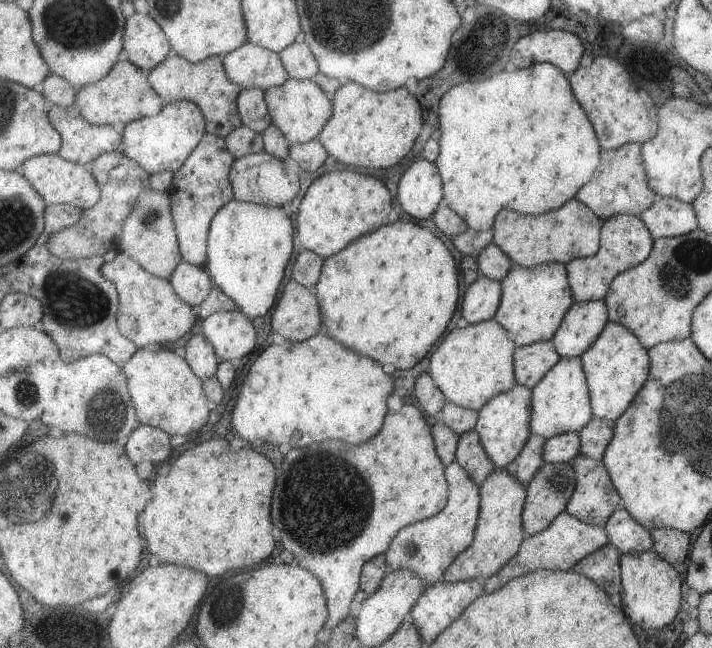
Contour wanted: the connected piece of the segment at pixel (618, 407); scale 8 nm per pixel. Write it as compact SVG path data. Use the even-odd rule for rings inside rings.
M615 321L605 323L604 330L595 342L580 356L588 397L592 406L592 418L616 422L640 393L649 371L649 357L646 348L631 330Z

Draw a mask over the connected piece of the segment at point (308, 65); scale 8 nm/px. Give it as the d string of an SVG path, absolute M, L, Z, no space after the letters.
M306 41L295 42L280 54L291 79L313 79L320 72L319 62Z

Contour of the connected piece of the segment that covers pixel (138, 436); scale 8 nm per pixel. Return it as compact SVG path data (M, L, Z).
M140 424L125 447L135 464L151 461L161 464L173 456L172 436L160 428Z

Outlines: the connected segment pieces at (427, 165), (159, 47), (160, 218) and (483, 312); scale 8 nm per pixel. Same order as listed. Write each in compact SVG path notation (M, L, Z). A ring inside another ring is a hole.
M417 160L403 174L398 200L402 209L417 220L427 220L444 204L444 180L437 164L431 160Z
M134 13L126 20L125 51L132 64L153 71L172 53L172 41L161 24L149 14Z
M151 188L143 190L135 210L127 216L123 224L123 237L121 238L121 251L133 260L139 262L145 270L154 276L171 279L176 269L184 263L180 241L176 232L176 221L173 215L173 198L171 189L159 192Z
M481 273L479 278L464 292L461 307L463 323L472 325L495 319L503 295L502 281Z

